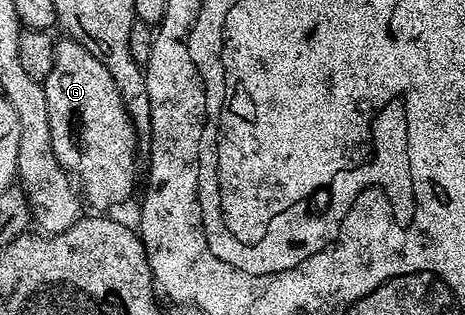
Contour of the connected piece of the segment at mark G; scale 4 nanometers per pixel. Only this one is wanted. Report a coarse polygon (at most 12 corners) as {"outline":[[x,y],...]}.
{"outline":[[70,36],[42,79],[49,136],[88,207],[135,190],[109,68]]}

